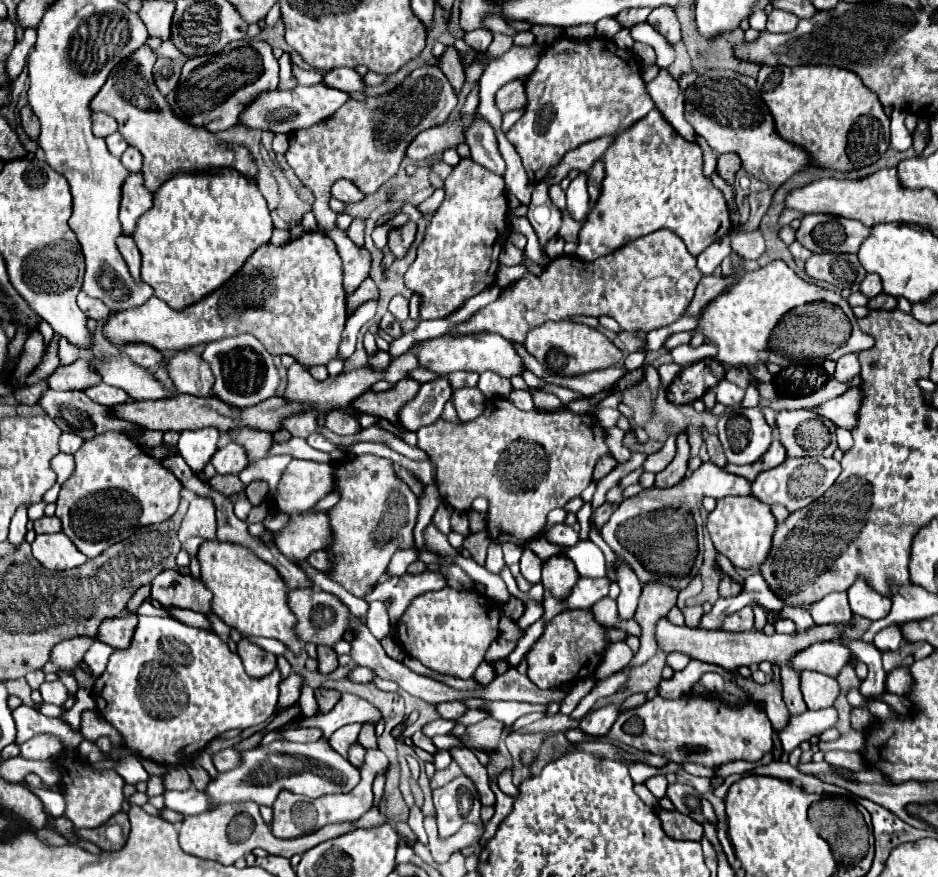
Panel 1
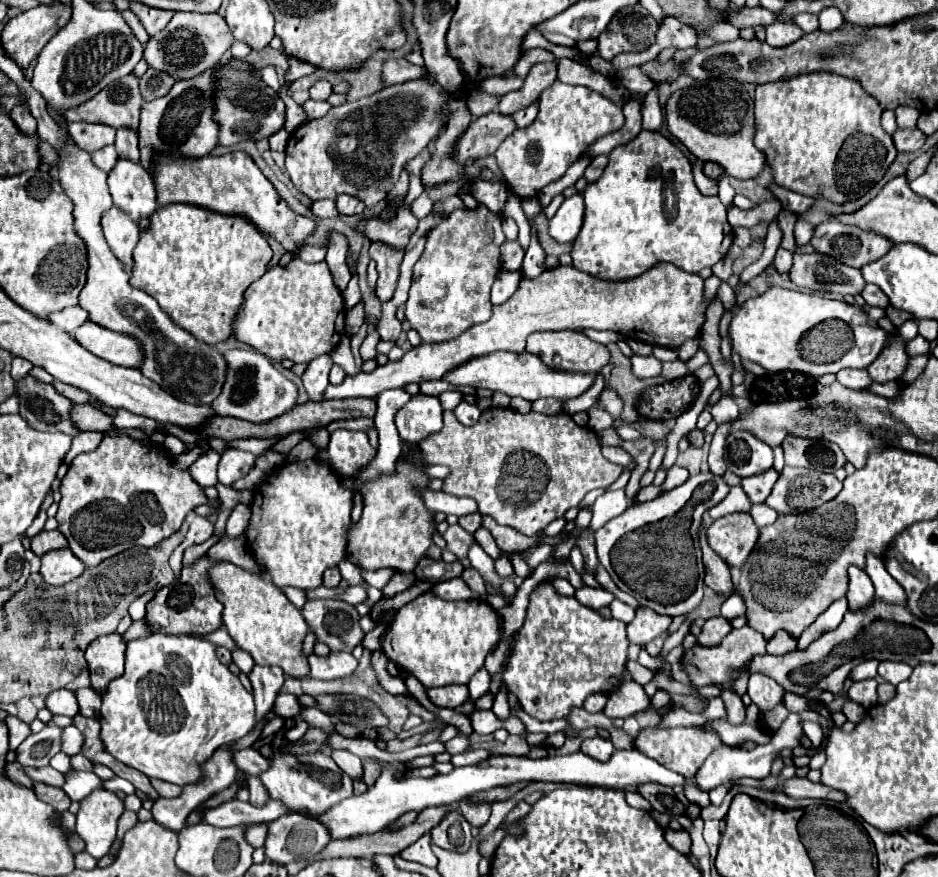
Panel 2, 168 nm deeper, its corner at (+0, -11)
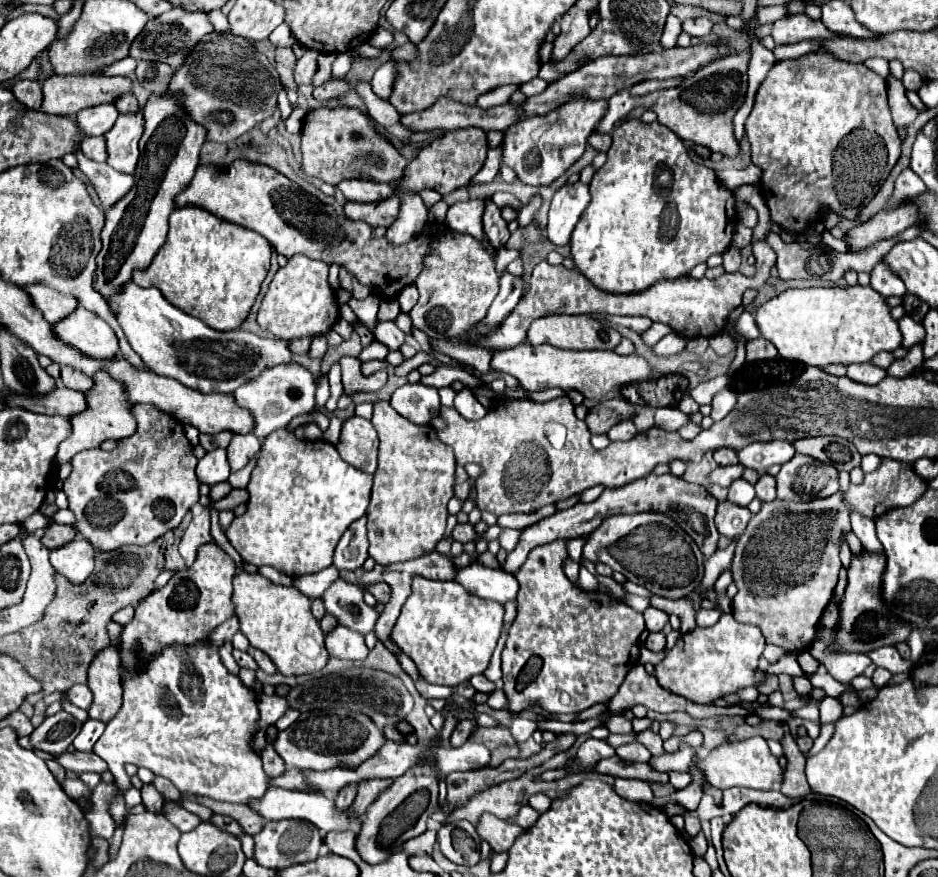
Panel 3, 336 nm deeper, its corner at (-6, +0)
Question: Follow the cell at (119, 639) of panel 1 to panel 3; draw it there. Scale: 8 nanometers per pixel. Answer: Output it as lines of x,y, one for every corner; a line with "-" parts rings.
110,645
90,665
88,673
88,687
94,693
94,703
88,711
92,719
102,723
110,721
114,713
118,713
122,705
122,685
120,685
120,671
118,671
118,647

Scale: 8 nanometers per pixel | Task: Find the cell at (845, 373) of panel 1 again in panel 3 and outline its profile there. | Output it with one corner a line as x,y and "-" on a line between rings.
854,363
854,365
848,365
846,377
864,385
874,385
886,377
886,371
880,367
874,367
872,363

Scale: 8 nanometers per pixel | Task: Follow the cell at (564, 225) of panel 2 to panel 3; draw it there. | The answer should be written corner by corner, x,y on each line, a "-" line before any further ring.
582,181
566,183
554,193
548,213
548,239
554,245
566,245
570,241
570,235
588,203
588,185

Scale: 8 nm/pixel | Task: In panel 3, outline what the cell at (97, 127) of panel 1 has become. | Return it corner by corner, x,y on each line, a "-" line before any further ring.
96,105
90,109
82,109
76,119
80,129
88,137
92,137
92,135
104,135
106,131
110,131
116,117
118,117
118,111
114,105

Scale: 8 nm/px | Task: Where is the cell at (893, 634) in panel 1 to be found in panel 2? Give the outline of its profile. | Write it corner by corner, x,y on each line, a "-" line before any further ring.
864,660
852,670
854,680
866,680
866,678
876,678
878,676
878,664
880,660

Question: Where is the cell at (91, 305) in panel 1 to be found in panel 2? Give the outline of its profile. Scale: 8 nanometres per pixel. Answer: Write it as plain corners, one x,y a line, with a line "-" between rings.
72,306
72,308
64,308
62,312
52,314
52,322
60,328
64,328
68,334
76,332
76,328
80,328
80,324
84,324
88,320
88,312
84,312
80,306

